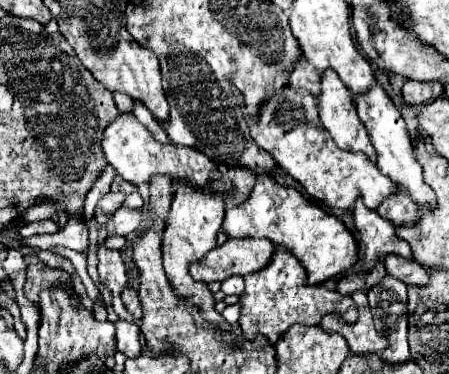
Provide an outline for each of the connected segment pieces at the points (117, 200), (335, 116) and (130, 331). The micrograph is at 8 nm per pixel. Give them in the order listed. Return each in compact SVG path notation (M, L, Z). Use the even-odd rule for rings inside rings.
M114 191L106 193L96 207L96 213L94 213L96 221L100 225L106 225L110 221L110 217L124 205L124 199L126 199L126 193L114 193Z
M324 71L324 75L322 75L322 95L318 97L318 101L320 101L320 119L326 127L326 131L330 133L330 137L334 139L334 143L340 149L346 149L346 151L362 151L362 153L368 155L368 159L372 163L376 163L376 151L374 151L374 147L368 139L366 127L358 119L352 93L344 87L344 83L336 75L336 71Z
M118 321L116 325L116 339L118 339L118 351L122 351L126 357L140 357L142 345L138 341L140 329L136 323Z

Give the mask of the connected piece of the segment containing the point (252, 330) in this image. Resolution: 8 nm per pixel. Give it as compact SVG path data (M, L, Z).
M282 247L276 249L276 255L272 257L272 263L264 267L264 271L258 271L256 275L246 275L246 291L240 297L240 329L246 339L254 339L256 335L264 335L272 345L278 343L278 339L294 325L318 325L320 319L326 313L338 313L344 317L346 323L356 323L358 309L352 301L352 297L342 297L338 291L330 291L324 285L306 285L306 271L300 265L300 261Z

